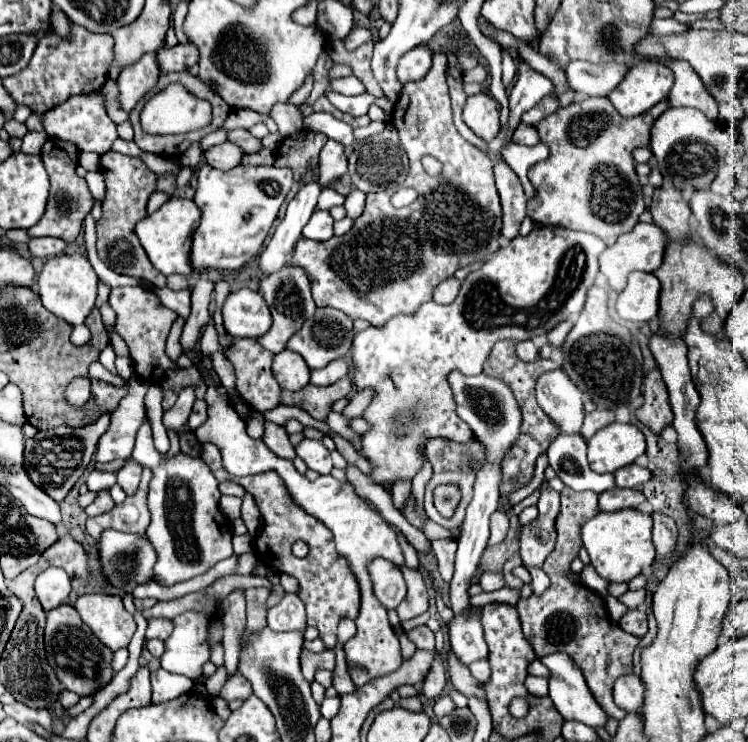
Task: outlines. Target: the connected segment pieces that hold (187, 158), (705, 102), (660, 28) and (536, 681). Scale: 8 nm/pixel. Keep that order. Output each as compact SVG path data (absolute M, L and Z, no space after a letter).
M201 142L191 144L191 146L187 148L187 152L181 156L181 164L183 164L183 166L189 166L191 170L195 170L197 164L199 164L199 152L201 152Z
M663 58L657 60L659 64L667 66L675 74L675 84L669 92L669 104L671 106L691 106L701 110L707 118L717 120L717 102L711 98L711 94L703 88L703 82L693 72L693 68L683 60Z
M667 18L667 20L653 20L651 24L651 32L653 34L681 34L681 32L687 32L691 30L689 24L681 24L677 22L675 18Z
M527 676L527 680L525 680L525 688L527 688L533 696L547 696L547 678Z

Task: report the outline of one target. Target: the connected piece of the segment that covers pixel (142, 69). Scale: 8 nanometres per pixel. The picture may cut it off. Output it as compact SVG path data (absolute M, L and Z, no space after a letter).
M155 54L143 56L137 64L123 68L117 78L119 88L119 104L125 112L131 112L131 108L143 98L159 78L159 66L155 64Z

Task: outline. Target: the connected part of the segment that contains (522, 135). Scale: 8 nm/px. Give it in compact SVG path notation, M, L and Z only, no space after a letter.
M519 124L517 130L515 130L515 134L513 134L513 142L517 142L517 144L525 144L525 146L535 146L535 144L539 144L537 130L531 128L531 126Z

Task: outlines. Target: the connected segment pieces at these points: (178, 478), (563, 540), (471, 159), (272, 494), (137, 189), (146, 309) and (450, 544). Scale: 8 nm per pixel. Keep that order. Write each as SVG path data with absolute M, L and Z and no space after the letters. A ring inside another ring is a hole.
M145 416L141 428L137 430L135 448L131 454L141 466L153 472L149 482L149 512L151 524L147 528L147 540L157 552L155 576L159 584L175 584L189 580L197 574L207 572L219 560L233 556L231 548L231 522L219 510L221 492L217 488L217 480L203 464L203 460L193 458L189 454L175 454L169 458L155 450L151 422Z
M564 488L560 493L560 512L555 522L557 539L555 552L545 560L543 570L551 578L551 586L543 596L531 596L517 602L517 610L523 624L523 634L531 642L537 656L565 652L581 668L583 678L597 698L599 706L613 718L621 720L625 716L613 702L613 684L619 676L633 672L633 650L639 644L639 638L621 630L619 624L611 624L601 596L581 586L569 578L569 564L581 548L581 526L585 520L599 512L595 492L575 492Z
M443 52L433 56L433 66L423 80L403 84L403 92L395 106L397 108L393 108L393 116L391 116L393 126L399 132L401 146L405 148L407 156L411 156L411 168L401 188L415 188L419 192L419 198L405 208L393 208L391 196L395 194L395 188L369 192L365 212L355 220L351 232L347 232L345 236L335 236L327 242L301 238L291 258L291 266L303 268L307 272L313 300L317 306L337 308L343 314L347 314L351 320L363 318L373 326L387 322L391 316L399 312L407 312L407 314L415 312L419 304L431 300L431 292L439 282L451 278L459 268L487 260L487 256L499 248L499 232L501 232L501 204L493 178L493 162L479 148L463 140L453 124L449 86L447 86L447 56ZM425 154L435 156L443 164L439 176L429 176L423 170L421 158ZM411 244L419 246L419 264L413 274L409 270Z
M263 472L255 476L245 476L237 480L257 502L263 518L263 528L257 536L257 556L277 572L289 574L299 580L301 592L299 598L307 610L307 626L315 626L319 630L319 638L323 640L327 650L333 650L337 644L337 624L341 618L357 618L359 612L359 586L351 572L347 572L347 562L335 552L333 536L319 520L307 516L299 506L291 504L287 490L283 488L283 480L277 472ZM295 540L305 540L309 544L307 558L295 558L291 554L291 546Z
M113 150L101 156L101 174L105 176L107 192L103 198L101 220L97 220L99 258L117 274L143 278L157 288L165 288L167 278L161 272L155 272L155 268L151 268L151 262L147 260L147 254L143 252L143 246L139 244L139 238L135 234L137 220L147 216L147 200L157 186L157 174L153 170L147 170L141 158L131 158Z
M143 286L113 288L109 294L109 304L117 312L117 326L115 328L117 328L117 334L129 346L137 376L141 380L145 380L147 384L159 384L165 368L173 366L173 362L169 362L169 358L165 354L165 340L169 336L171 324L177 318L177 314L173 310L161 306L157 294L151 290L145 290Z
M454 539L432 541L432 548L438 562L438 572L445 582L450 582L452 579L457 547L457 541Z

